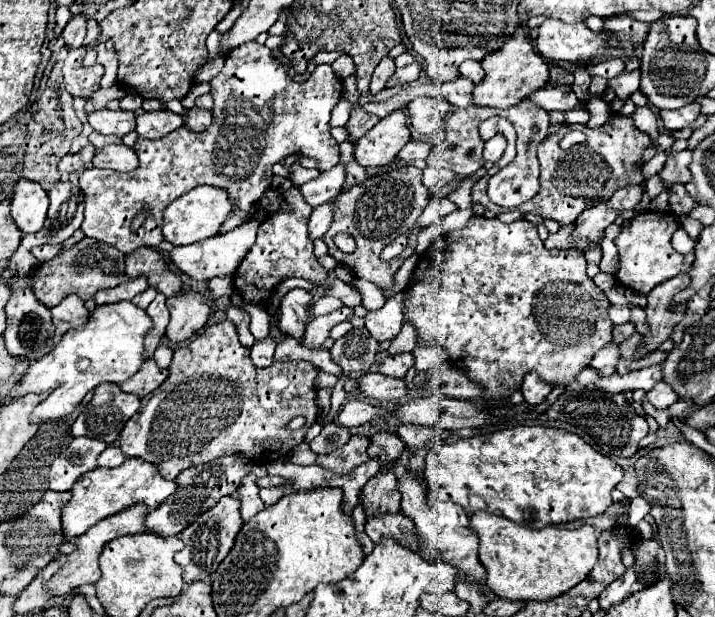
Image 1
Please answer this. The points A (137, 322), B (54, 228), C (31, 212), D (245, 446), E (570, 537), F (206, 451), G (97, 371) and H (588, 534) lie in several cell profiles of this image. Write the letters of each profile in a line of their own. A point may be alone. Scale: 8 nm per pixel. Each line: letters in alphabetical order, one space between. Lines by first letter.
A G
B
C
D F
E H

